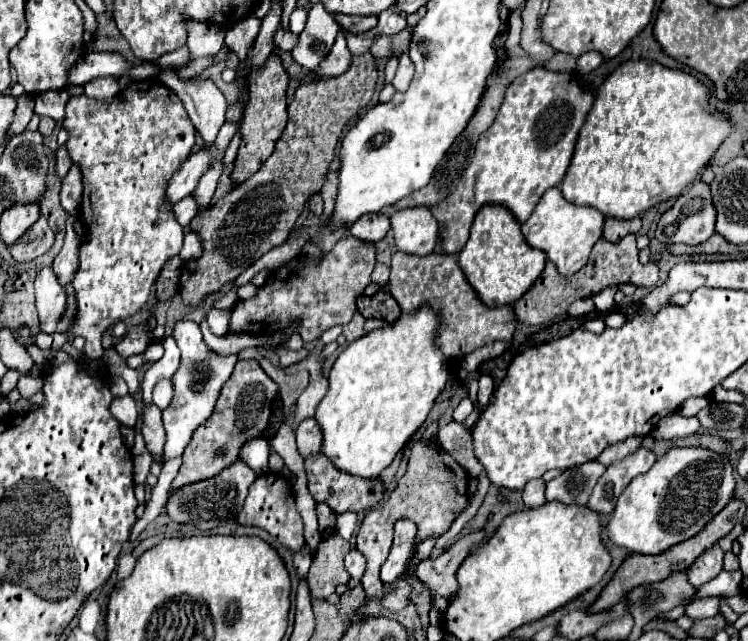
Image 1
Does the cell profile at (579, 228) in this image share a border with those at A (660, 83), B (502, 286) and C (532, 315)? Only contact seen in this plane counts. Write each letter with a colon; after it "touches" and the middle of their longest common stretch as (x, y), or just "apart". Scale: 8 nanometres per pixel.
A: touches (579, 205)
B: touches (530, 245)
C: touches (578, 269)

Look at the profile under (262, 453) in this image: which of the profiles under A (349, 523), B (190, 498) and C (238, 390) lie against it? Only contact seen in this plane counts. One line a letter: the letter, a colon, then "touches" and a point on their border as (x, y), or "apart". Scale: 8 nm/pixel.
A: apart
B: touches (249, 467)
C: touches (245, 443)

